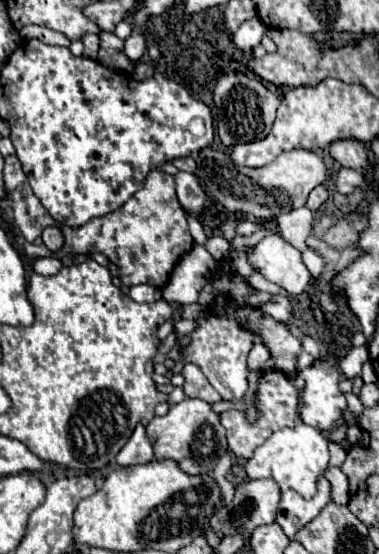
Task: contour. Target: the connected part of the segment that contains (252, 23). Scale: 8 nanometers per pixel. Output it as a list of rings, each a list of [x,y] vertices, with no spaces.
[[[252,18],[252,20],[246,20],[232,34],[232,42],[234,42],[236,50],[240,50],[240,52],[252,52],[252,48],[260,44],[264,32],[266,32],[266,28],[262,26],[262,22],[258,18]]]

